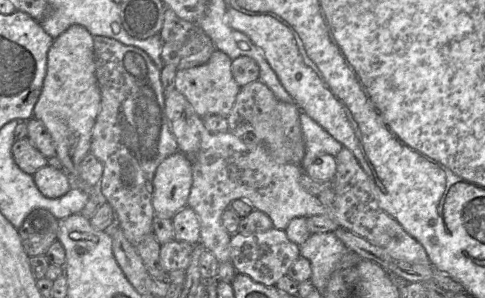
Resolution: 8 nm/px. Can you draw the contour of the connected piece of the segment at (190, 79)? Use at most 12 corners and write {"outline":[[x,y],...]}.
{"outline":[[232,59],[177,70],[175,89],[200,117],[227,117],[241,88]]}

